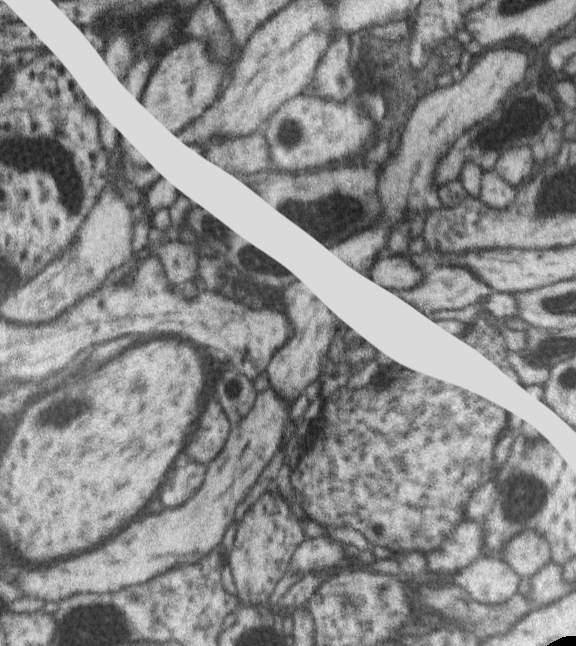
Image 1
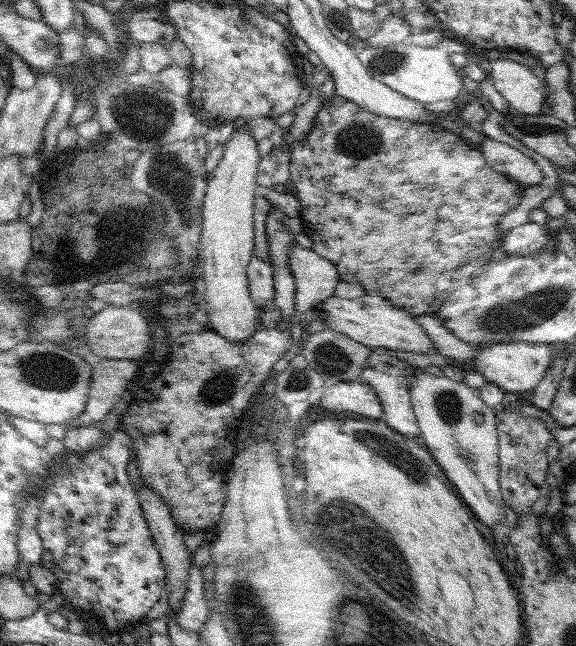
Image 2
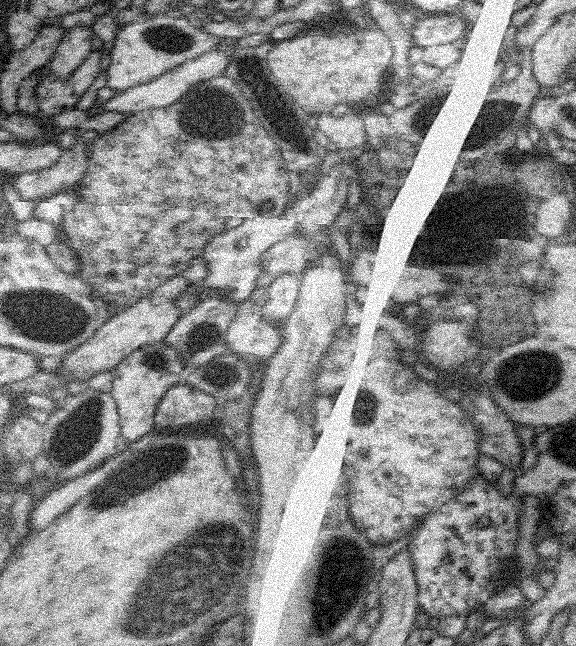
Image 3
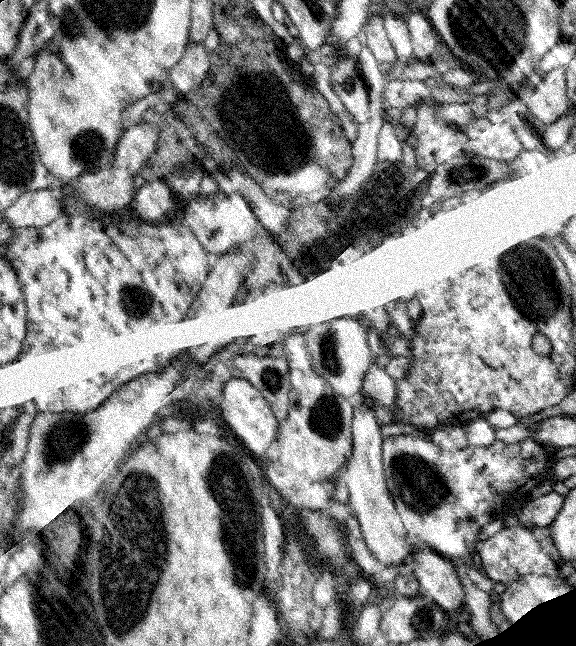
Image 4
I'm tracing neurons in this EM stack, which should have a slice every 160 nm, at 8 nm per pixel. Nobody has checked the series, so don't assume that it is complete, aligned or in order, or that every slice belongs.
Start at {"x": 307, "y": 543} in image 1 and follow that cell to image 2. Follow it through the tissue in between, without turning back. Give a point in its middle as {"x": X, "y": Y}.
{"x": 528, "y": 238}

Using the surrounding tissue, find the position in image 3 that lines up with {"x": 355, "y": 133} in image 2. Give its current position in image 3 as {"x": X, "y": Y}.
{"x": 215, "y": 116}

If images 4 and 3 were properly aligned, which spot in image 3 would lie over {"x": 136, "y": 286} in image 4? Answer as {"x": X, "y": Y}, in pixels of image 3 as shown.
{"x": 376, "y": 411}

